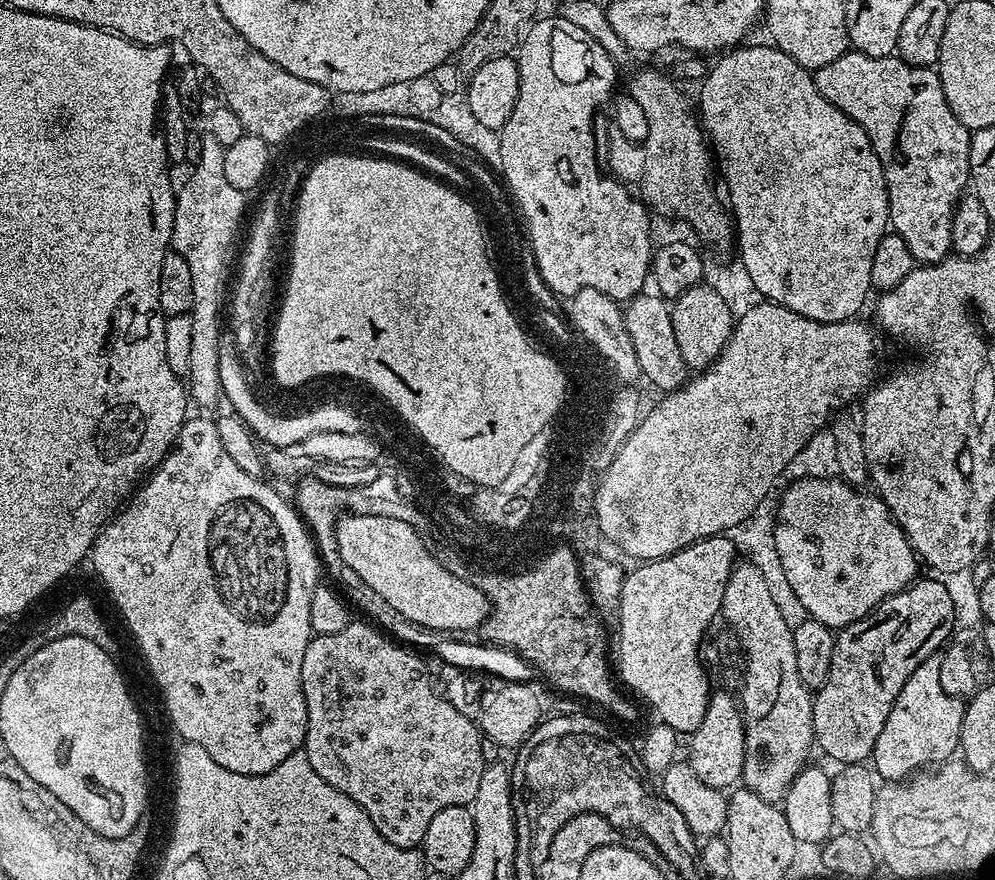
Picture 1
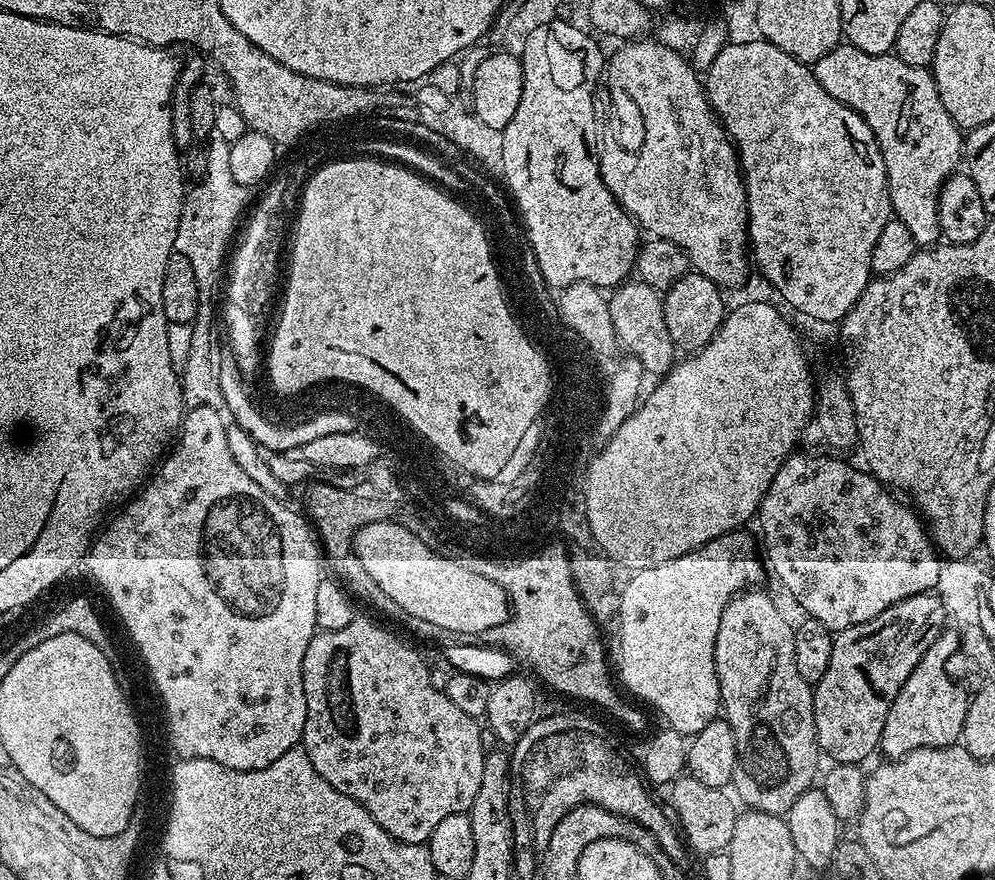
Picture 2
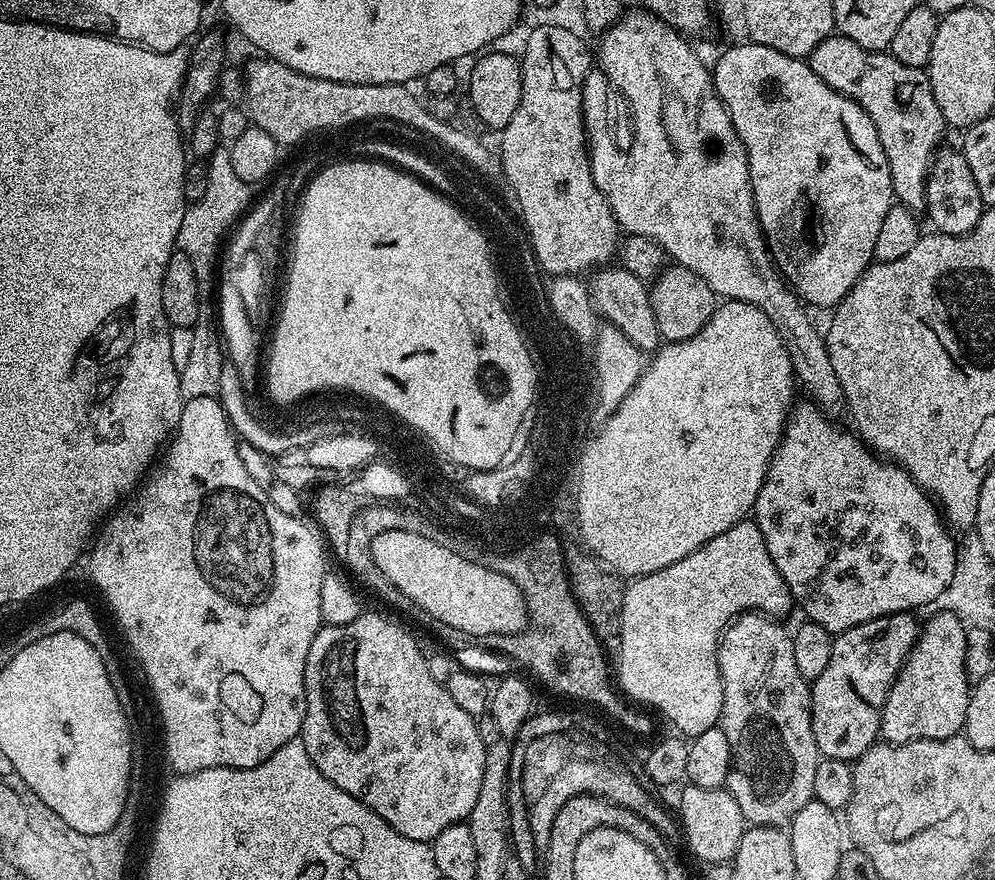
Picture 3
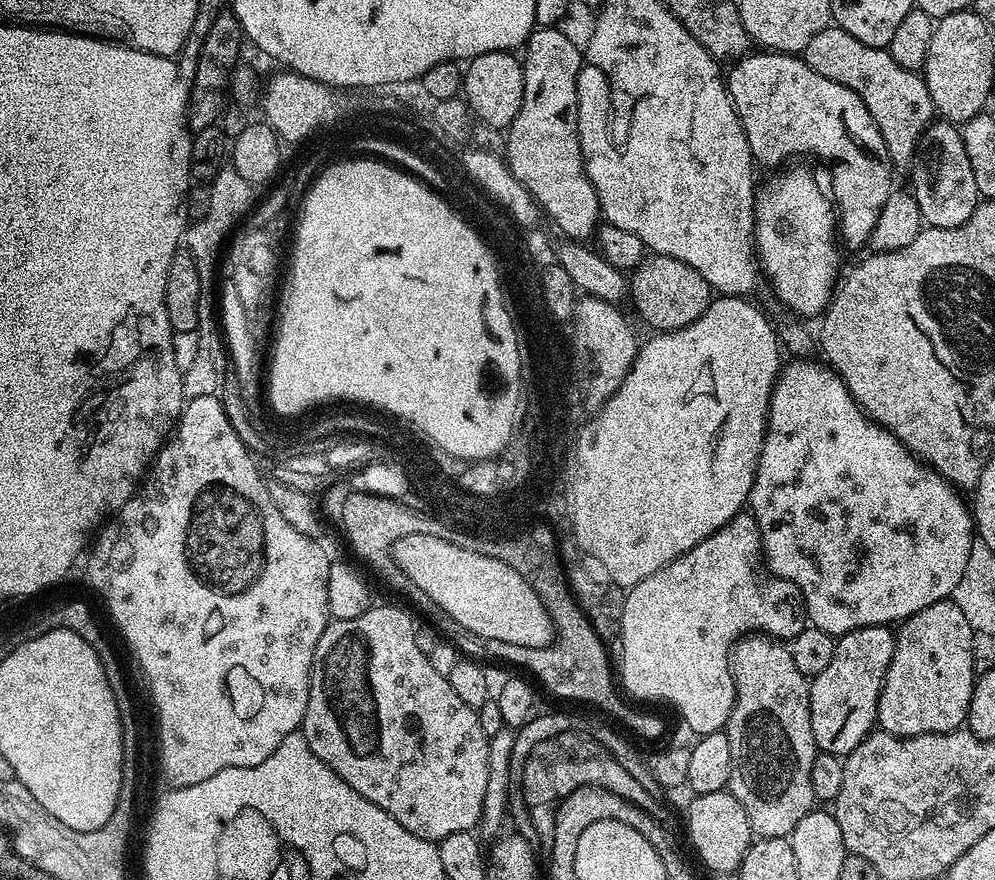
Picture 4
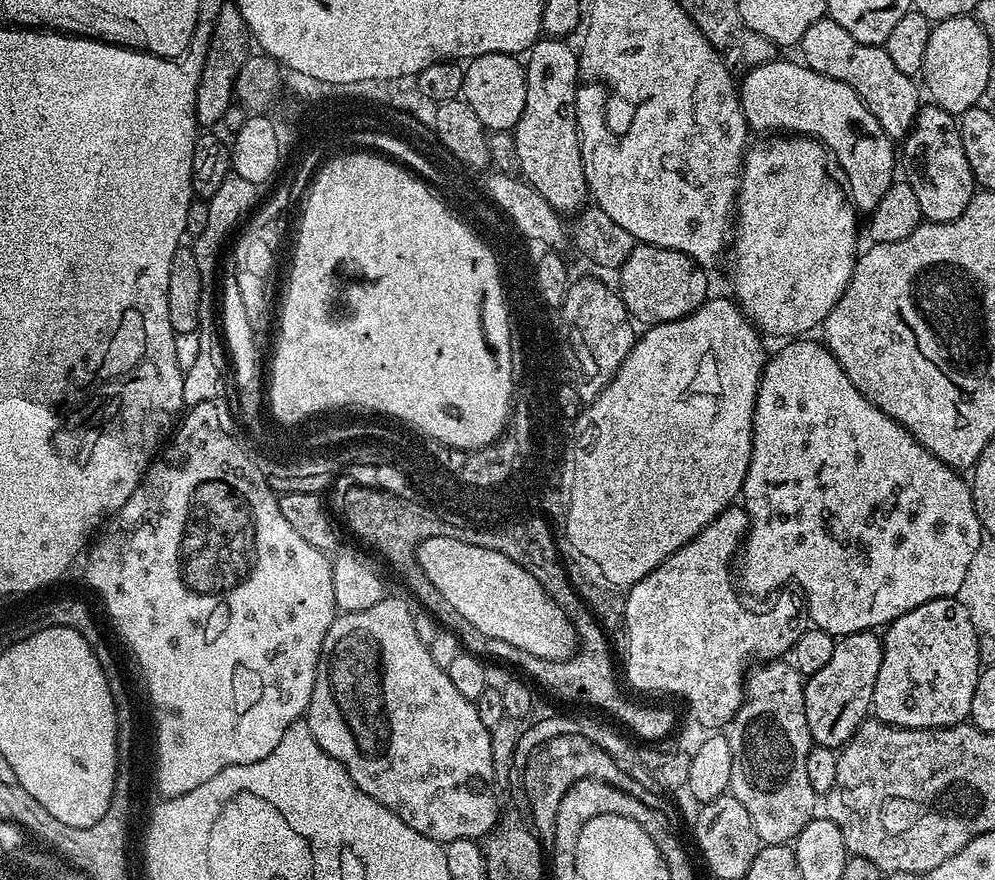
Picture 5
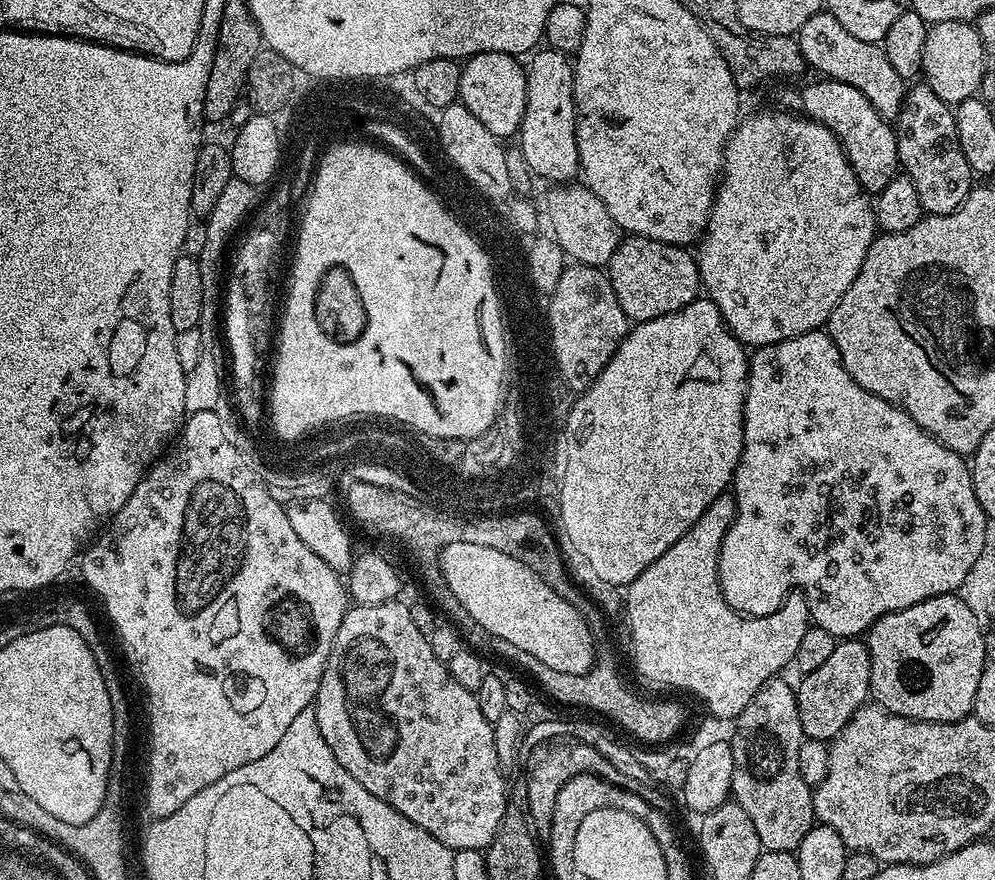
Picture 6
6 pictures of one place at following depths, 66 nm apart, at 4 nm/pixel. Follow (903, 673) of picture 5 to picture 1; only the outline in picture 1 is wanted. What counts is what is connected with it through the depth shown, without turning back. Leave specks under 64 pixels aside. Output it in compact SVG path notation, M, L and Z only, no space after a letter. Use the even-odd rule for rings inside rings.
M939 655L926 658L926 662L922 662L918 666L918 670L914 670L914 674L910 674L910 678L906 678L906 686L902 686L902 690L890 710L890 718L886 718L886 726L882 726L882 734L878 734L878 742L874 742L870 764L881 781L907 781L913 774L919 773L929 766L939 766L945 763L951 757L948 755L952 751L955 753L960 747L965 701L942 690L939 664Z

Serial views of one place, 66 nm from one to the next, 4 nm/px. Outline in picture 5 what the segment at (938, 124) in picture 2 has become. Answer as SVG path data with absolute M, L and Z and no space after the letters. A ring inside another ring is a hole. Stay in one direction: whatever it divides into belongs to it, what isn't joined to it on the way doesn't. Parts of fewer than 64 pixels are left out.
M825 18L814 22L814 26L802 34L798 51L804 55L803 63L810 70L826 74L826 78L834 78L838 82L846 82L850 90L864 99L864 104L870 114L878 118L878 126L882 126L885 134L894 142L903 141L922 107L921 89L913 77L902 74L902 70L894 66L894 61L883 46L858 42L858 38L854 38L854 34L846 34L838 22Z

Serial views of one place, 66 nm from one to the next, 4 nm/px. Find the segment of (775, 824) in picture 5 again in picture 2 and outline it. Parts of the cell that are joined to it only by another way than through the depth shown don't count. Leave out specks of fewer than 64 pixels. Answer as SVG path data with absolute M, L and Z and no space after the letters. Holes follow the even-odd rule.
M748 588L740 592L727 603L719 619L718 634L715 635L715 674L718 678L721 709L724 719L731 726L734 734L736 762L734 774L732 775L732 788L736 790L737 799L751 811L774 813L776 815L787 815L787 812L798 800L798 798L808 788L813 785L813 780L818 768L818 758L820 759L819 744L816 741L816 731L814 730L813 716L813 685L810 685L800 674L794 659L794 632L795 627L792 622L777 608L775 602L760 588Z

